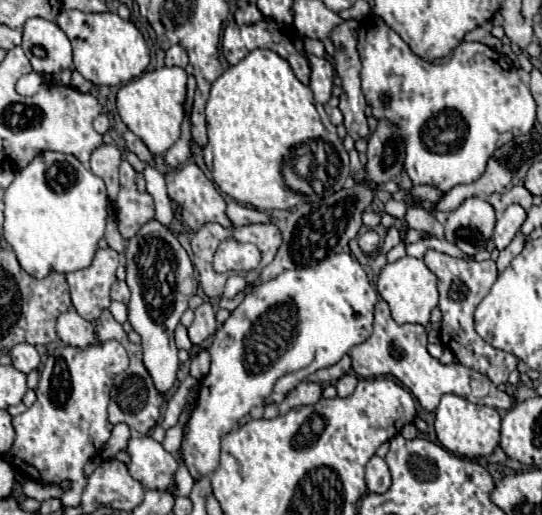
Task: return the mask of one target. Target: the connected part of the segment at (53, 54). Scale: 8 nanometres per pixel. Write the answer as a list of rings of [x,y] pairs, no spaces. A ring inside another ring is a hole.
[[[29,18],[23,28],[21,48],[35,72],[57,74],[71,66],[71,42],[55,22]]]

